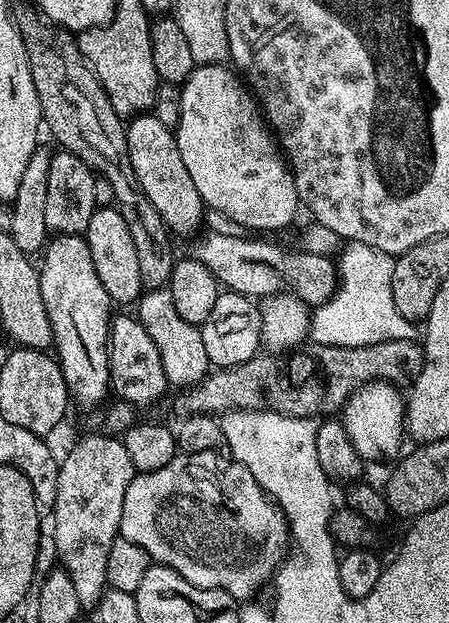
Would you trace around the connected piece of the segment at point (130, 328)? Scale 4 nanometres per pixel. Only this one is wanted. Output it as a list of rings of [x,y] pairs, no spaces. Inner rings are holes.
[[[117,312],[112,318],[112,330],[108,333],[108,371],[110,389],[119,400],[127,401],[133,407],[152,405],[164,392],[170,389],[166,371],[162,371],[162,355],[150,339],[150,331],[142,327],[139,316]]]

